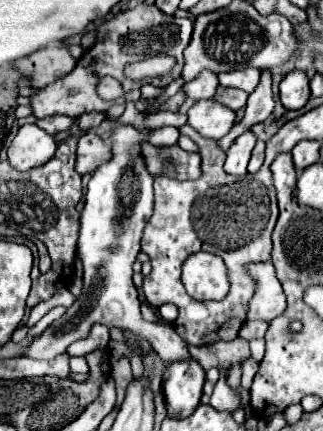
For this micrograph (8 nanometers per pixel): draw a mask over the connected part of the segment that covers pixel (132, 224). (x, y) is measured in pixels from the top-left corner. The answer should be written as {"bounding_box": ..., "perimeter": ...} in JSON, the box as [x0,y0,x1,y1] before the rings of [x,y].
{"bounding_box":[24,124,190,364],"perimeter":[[[120,124],[118,130],[110,136],[112,138],[112,160],[98,166],[98,170],[92,174],[90,182],[88,182],[88,192],[84,196],[84,208],[80,212],[80,230],[78,230],[78,256],[84,264],[84,276],[82,276],[82,294],[78,296],[78,300],[66,310],[66,314],[62,318],[58,318],[40,338],[32,340],[28,352],[24,352],[24,356],[32,356],[38,360],[50,360],[62,352],[66,352],[66,348],[80,340],[80,338],[88,338],[90,330],[94,324],[106,324],[106,326],[120,326],[126,332],[130,332],[136,338],[148,340],[150,346],[154,348],[154,352],[162,358],[164,364],[174,364],[178,360],[190,360],[190,352],[188,352],[188,344],[176,334],[172,324],[160,324],[160,322],[146,322],[142,320],[140,314],[140,300],[138,300],[138,290],[132,282],[132,264],[140,252],[140,240],[142,240],[142,232],[152,216],[152,176],[148,174],[142,156],[140,156],[140,142],[148,140],[150,132],[140,134],[138,130],[134,130],[128,124]]]}

